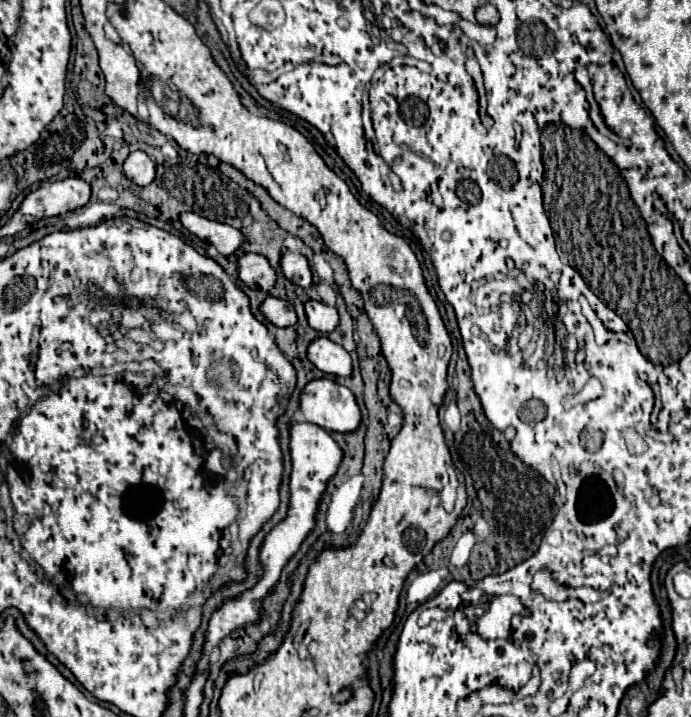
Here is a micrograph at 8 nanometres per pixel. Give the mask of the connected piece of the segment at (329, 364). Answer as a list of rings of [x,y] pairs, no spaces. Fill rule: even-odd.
[[[326,337],[314,339],[306,349],[306,357],[322,373],[348,377],[352,371],[352,361],[350,361],[350,355],[344,351],[344,347],[340,347],[338,343]]]

